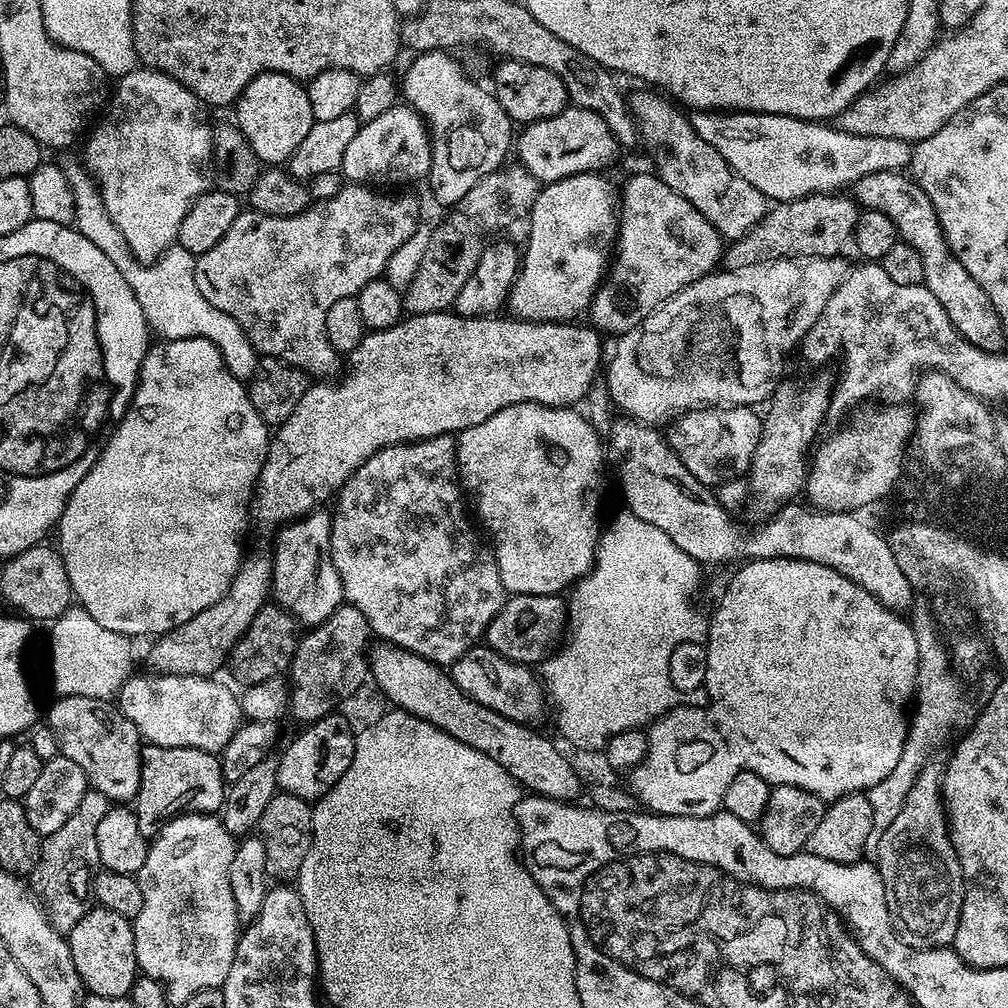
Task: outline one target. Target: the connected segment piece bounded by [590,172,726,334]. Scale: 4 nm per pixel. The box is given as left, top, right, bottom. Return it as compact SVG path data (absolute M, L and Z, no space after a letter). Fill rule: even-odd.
M640 172L622 184L622 195L618 200L618 235L616 242L616 260L611 261L606 275L601 283L596 297L592 300L590 309L591 323L601 333L616 332L623 334L632 328L639 328L644 319L658 306L662 306L674 294L678 294L690 282L698 282L698 278L710 275L721 267L726 241L720 231L682 194L670 190L666 182L662 182L659 175Z

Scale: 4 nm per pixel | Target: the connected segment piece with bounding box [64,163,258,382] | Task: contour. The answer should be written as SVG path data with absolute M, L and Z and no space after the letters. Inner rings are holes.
M79 163L64 168L66 178L74 190L74 227L82 233L130 282L130 290L138 298L138 306L142 306L144 317L148 319L151 329L157 337L164 340L209 340L222 354L230 374L241 382L247 381L257 373L258 353L244 328L230 314L210 306L206 298L202 298L202 290L198 290L198 282L194 282L194 266L196 257L179 246L167 248L155 262L142 264L128 248L126 238L114 226L110 214L106 214L106 206L100 197L100 190L95 180L88 175L88 169ZM77 164L77 165L76 165Z

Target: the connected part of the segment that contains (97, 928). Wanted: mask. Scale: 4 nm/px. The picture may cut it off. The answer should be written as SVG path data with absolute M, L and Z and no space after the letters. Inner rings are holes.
M92 906L78 926L67 933L66 939L74 960L74 970L78 970L81 985L91 995L118 998L131 993L132 983L138 975L132 921L122 918L122 914L114 914L114 910Z

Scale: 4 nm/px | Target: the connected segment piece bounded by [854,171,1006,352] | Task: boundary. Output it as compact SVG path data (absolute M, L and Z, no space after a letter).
M903 171L875 172L857 181L854 196L861 209L873 208L889 216L899 239L918 250L922 258L922 271L926 273L923 285L930 290L930 294L934 294L934 298L938 298L938 302L942 302L942 310L946 310L950 322L962 334L962 338L987 352L1005 351L1006 329L1000 325L990 298L986 298L986 290L982 290L982 286L978 286L978 282L970 278L966 266L962 266L962 262L954 258L934 206L915 180Z

